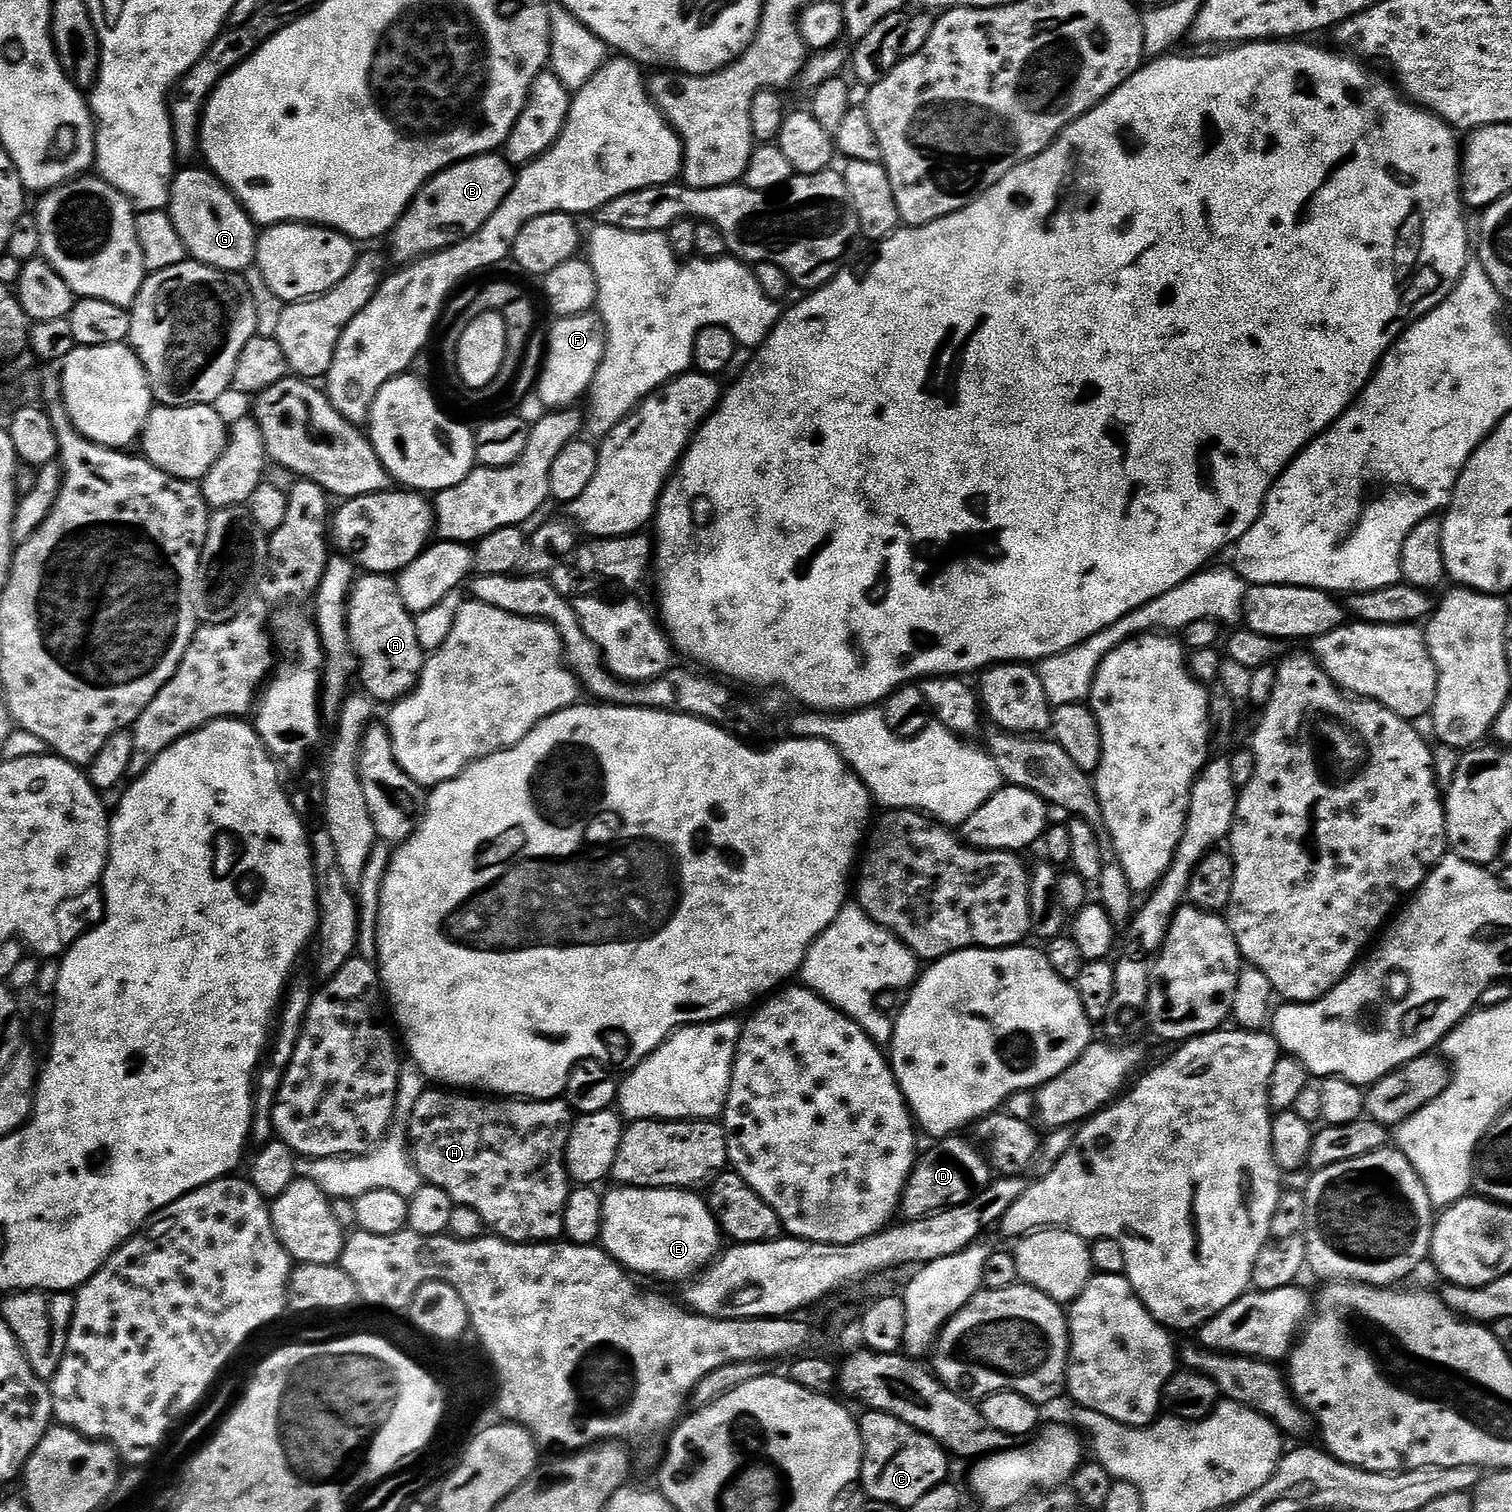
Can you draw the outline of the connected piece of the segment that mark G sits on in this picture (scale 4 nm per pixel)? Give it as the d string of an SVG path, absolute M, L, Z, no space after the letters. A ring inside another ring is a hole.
M188 168L185 172L180 170L173 175L172 197L168 200L168 208L174 226L178 226L178 234L182 234L182 242L186 242L191 259L223 272L247 273L247 268L251 269L256 262L257 225L252 223L236 195L212 171L200 168Z

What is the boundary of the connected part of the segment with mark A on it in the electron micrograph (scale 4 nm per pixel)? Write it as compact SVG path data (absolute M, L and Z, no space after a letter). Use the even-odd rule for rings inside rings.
M364 574L352 585L348 596L348 629L352 655L358 665L358 680L373 701L391 706L416 687L426 653L418 642L416 616L402 602L392 576Z

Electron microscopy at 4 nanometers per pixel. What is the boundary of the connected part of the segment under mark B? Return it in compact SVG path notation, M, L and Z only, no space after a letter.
M500 154L472 156L444 169L420 189L408 209L400 215L400 221L390 233L391 259L400 266L411 264L421 256L440 252L443 248L454 246L459 240L470 238L482 230L482 226L486 226L486 218L490 218L490 214L502 206L515 181L513 165Z

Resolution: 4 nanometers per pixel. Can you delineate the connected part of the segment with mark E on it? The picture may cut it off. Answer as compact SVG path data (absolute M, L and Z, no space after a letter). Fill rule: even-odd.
M612 1186L608 1193L603 1193L599 1243L616 1263L637 1277L653 1276L656 1280L691 1281L719 1257L722 1251L720 1240L722 1241L722 1233L714 1214L708 1209L707 1199L695 1191L683 1188Z

